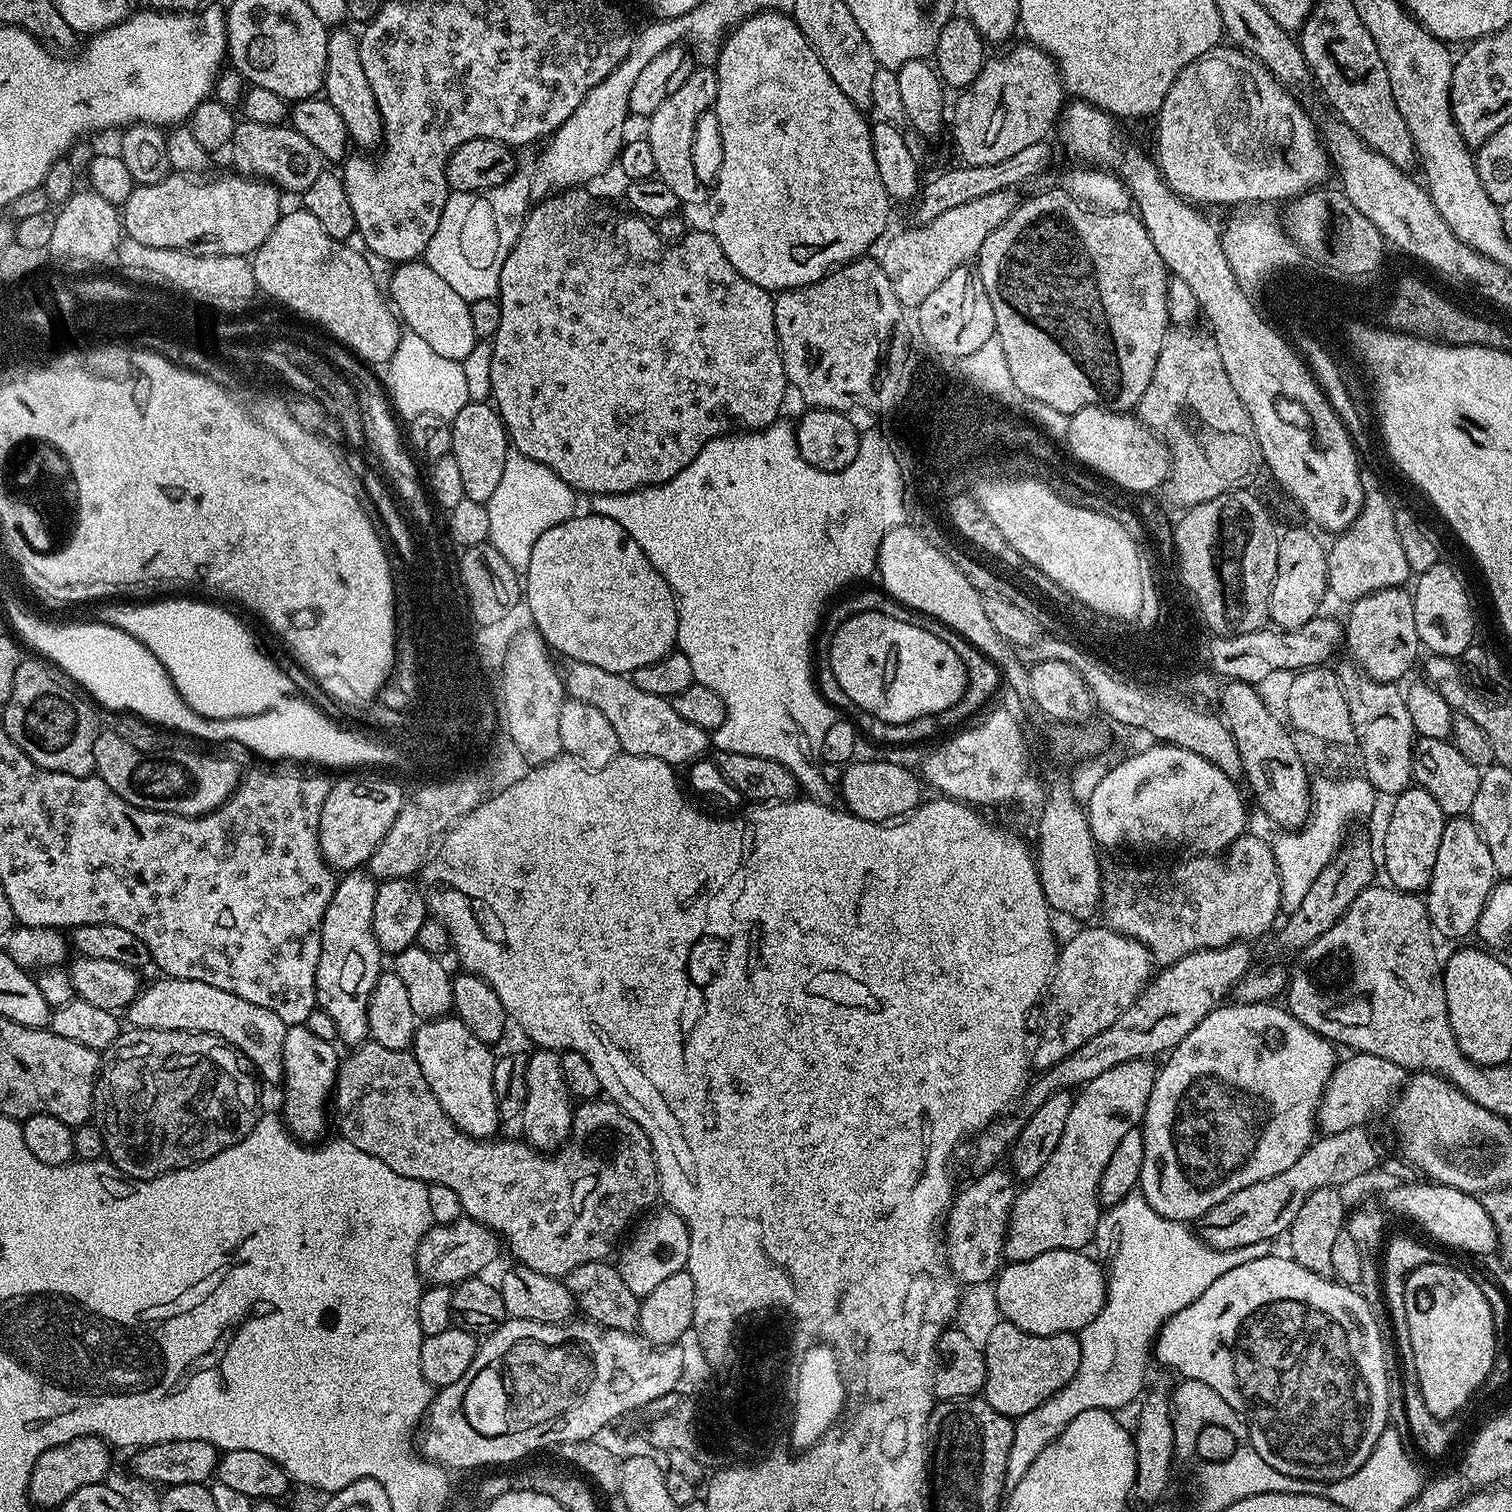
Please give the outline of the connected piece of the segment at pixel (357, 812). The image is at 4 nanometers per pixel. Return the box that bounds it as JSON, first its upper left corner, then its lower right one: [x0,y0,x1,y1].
[320,780,406,874]

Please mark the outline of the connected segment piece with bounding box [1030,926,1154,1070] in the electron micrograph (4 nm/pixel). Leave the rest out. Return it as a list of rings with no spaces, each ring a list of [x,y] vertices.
[[[1084,926],[1081,932],[1076,932],[1068,941],[1063,941],[1062,947],[1059,949],[1056,957],[1056,969],[1052,971],[1052,976],[1048,979],[1046,989],[1046,999],[1044,1004],[1044,1029],[1040,1032],[1040,1041],[1034,1044],[1030,1052],[1030,1060],[1033,1065],[1038,1066],[1037,1069],[1043,1070],[1051,1064],[1062,1062],[1062,1058],[1066,1058],[1070,1054],[1074,1054],[1074,1050],[1078,1050],[1078,1046],[1082,1046],[1082,1042],[1090,1042],[1090,1038],[1094,1038],[1094,1034],[1102,1034],[1102,1030],[1106,1030],[1106,1026],[1110,1026],[1110,1022],[1114,1022],[1114,1018],[1118,1018],[1118,1014],[1122,1014],[1122,1010],[1126,1010],[1144,990],[1144,985],[1148,983],[1154,972],[1154,961],[1152,955],[1148,952],[1147,946],[1142,942],[1138,942],[1133,936],[1123,936],[1120,932],[1113,932],[1107,926],[1099,926],[1100,928],[1088,928],[1092,926]]]

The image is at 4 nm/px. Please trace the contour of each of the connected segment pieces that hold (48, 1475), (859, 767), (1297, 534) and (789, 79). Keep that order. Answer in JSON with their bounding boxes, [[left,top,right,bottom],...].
[[28,1436,113,1509],[838,760,921,824],[1268,528,1329,632],[710,11,890,294]]

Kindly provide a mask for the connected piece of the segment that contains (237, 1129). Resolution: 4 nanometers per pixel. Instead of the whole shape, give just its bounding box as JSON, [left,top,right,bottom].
[94,1027,258,1180]

